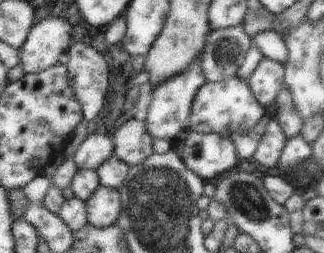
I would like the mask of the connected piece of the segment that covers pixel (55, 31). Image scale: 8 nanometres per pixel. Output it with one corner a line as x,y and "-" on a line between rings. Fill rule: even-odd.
59,16
46,17
33,24
20,49
24,73
43,71
62,62
63,55
74,42
71,31
73,27
69,20

